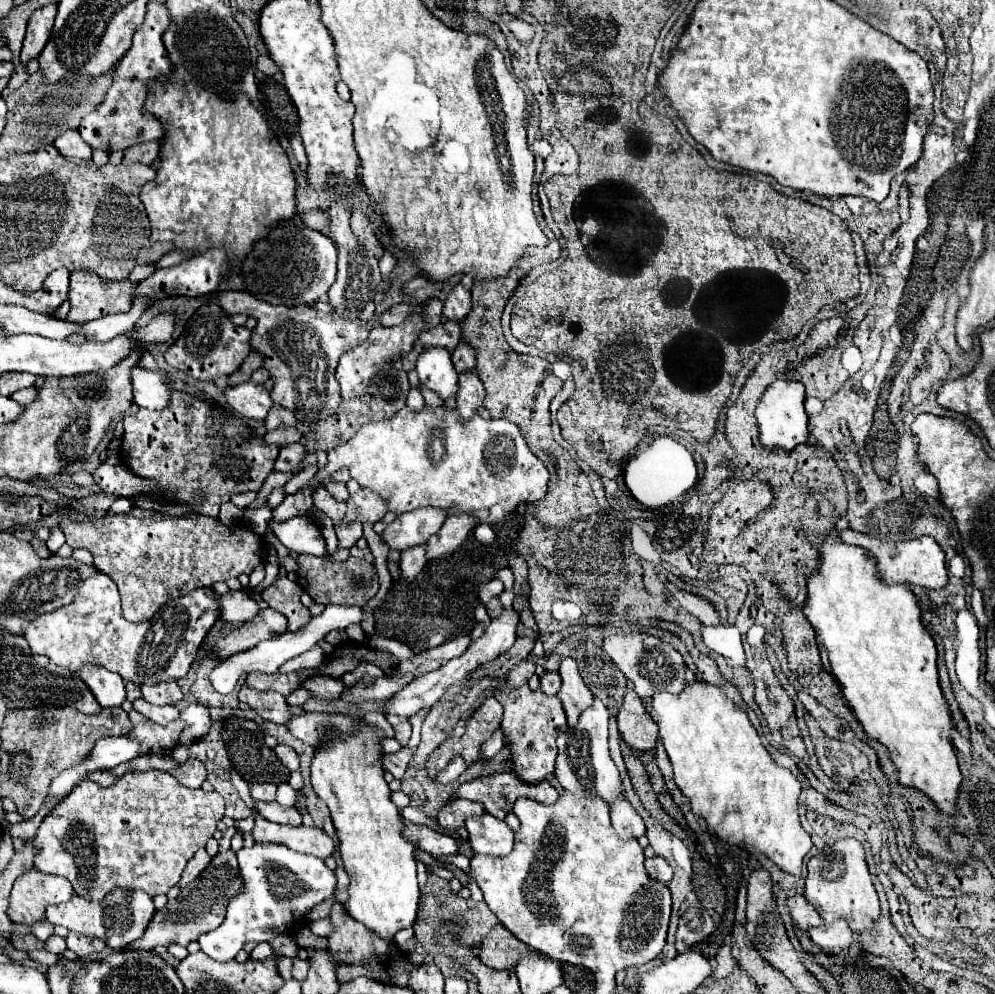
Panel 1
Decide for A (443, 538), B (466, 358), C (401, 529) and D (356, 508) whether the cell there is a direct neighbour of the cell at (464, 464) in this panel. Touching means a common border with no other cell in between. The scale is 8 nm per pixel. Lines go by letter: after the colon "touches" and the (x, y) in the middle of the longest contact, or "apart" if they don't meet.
A: touches (467, 513)
B: apart
C: touches (425, 506)
D: touches (378, 494)

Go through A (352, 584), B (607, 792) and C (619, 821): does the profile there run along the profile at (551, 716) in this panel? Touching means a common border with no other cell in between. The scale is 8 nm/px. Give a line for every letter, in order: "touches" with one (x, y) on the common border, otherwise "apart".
A: apart
B: touches (557, 749)
C: apart

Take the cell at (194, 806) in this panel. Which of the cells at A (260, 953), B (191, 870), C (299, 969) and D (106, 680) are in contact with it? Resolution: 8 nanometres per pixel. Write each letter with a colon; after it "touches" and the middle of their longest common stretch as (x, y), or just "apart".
A: apart
B: touches (187, 862)
C: apart
D: apart

